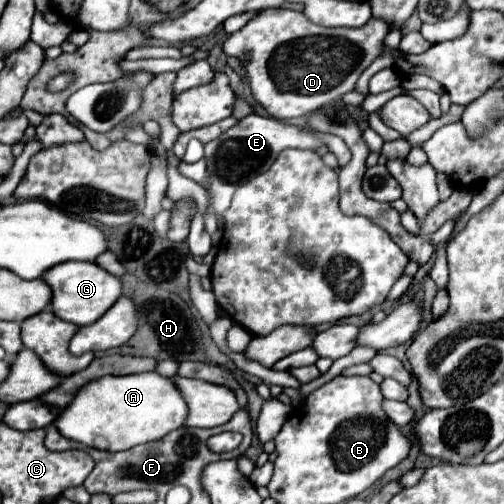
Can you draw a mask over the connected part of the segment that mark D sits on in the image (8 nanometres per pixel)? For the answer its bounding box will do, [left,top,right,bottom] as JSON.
[221,8,387,120]

